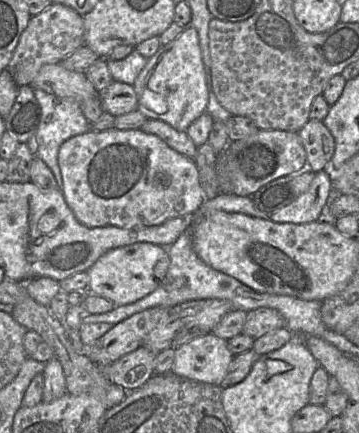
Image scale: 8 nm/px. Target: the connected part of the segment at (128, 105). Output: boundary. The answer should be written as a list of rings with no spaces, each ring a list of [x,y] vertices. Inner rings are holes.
[[[112,81],[99,92],[102,108],[114,117],[127,114],[137,108],[137,98],[133,85]]]

